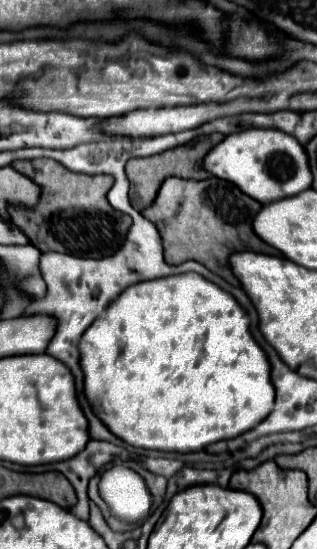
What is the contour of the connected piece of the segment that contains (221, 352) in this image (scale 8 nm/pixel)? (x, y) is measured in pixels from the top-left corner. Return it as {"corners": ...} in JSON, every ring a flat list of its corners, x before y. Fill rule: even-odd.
{"corners":[[196,272,188,274,176,274,176,276,166,276,160,280,146,280,136,286,130,286,118,296,112,306,104,310,104,316,84,332,80,338,80,360,84,368,84,390,88,396,88,402,94,410,94,414,100,416,100,420,110,428,110,432,128,444,136,448,146,448,146,450,162,450,162,452,196,452,204,450,206,446,220,442,220,440,232,440,236,436,242,436,244,432,252,430,258,426,266,416,272,412,276,390,272,386,270,378,270,362,266,358,266,352,258,346,258,342,252,338,250,330,250,316,248,312,238,304,238,300,216,286,214,282,206,280,204,276]]}

